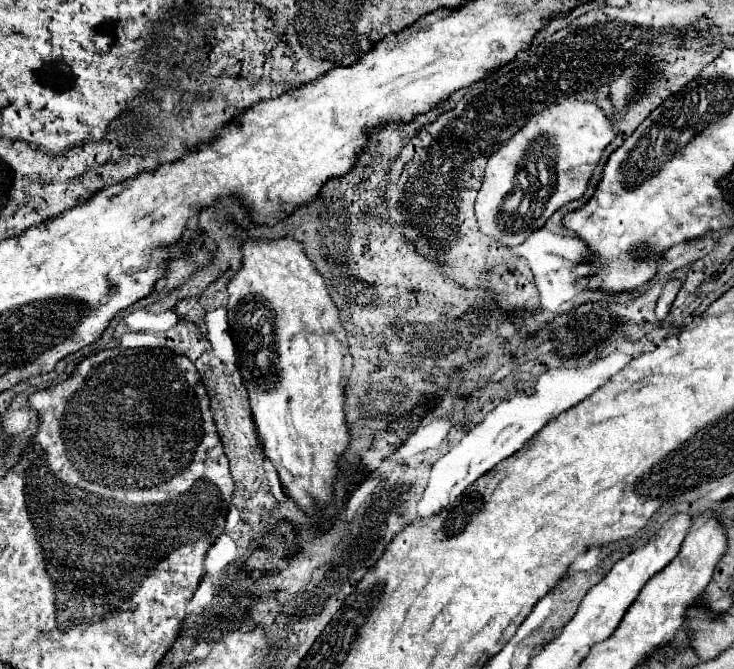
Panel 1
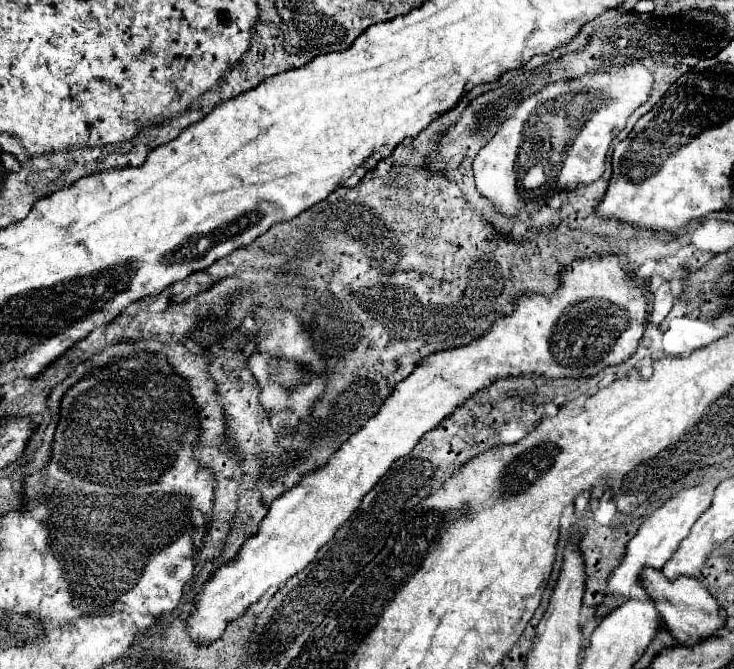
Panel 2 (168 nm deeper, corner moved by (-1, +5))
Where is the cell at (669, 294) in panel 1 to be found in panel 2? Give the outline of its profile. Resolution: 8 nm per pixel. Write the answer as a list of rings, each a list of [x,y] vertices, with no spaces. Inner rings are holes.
[[[663,283],[655,293],[653,293],[653,311],[651,311],[651,323],[659,325],[671,311],[673,305],[673,295],[669,283]]]

